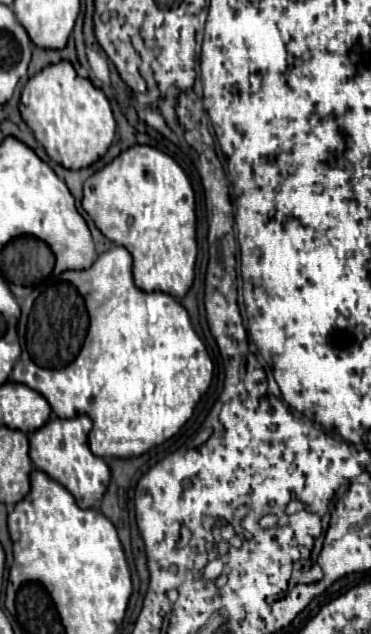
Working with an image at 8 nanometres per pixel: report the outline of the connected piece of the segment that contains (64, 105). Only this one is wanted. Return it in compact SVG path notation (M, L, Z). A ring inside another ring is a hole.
M67 60L51 64L29 78L21 94L19 111L49 158L69 170L81 170L99 160L115 138L115 120L107 96L87 78L77 76Z

